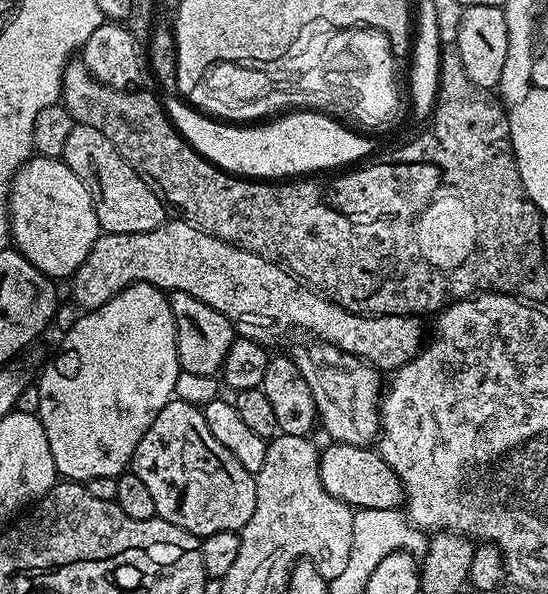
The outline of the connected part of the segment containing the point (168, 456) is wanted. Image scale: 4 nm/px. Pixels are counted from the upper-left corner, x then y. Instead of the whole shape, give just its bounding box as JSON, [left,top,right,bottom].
[130,400,253,539]

